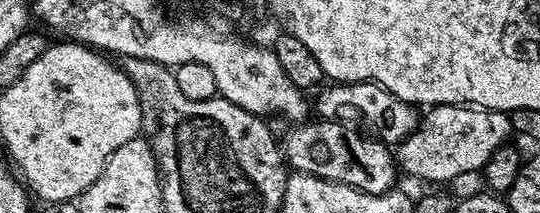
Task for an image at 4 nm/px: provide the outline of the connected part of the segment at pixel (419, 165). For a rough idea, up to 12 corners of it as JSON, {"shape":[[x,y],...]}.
{"shape":[[438,104],[396,145],[402,173],[433,186],[482,171],[508,115]]}

